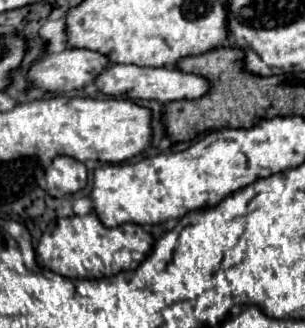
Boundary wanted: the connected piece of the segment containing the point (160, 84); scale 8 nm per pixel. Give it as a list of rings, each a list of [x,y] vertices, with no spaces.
[[[110,65],[104,69],[94,81],[102,93],[114,97],[130,97],[130,99],[156,99],[162,103],[176,99],[198,99],[208,93],[208,79],[196,77],[194,73],[184,73],[180,69],[168,67],[140,67],[140,65]]]

